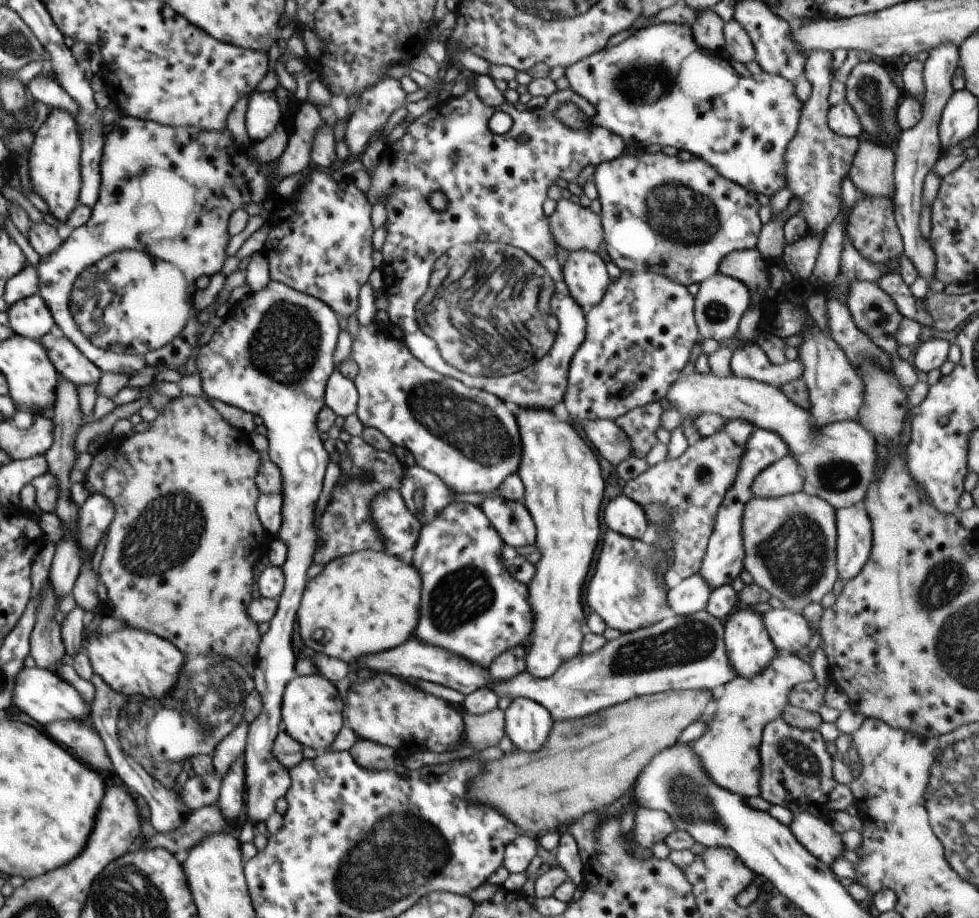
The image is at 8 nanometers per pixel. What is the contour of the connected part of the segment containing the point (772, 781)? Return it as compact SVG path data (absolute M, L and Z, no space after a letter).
M781 716L766 723L761 738L759 755L762 765L759 794L772 805L787 808L794 816L802 810L812 810L812 806L826 806L832 812L842 812L854 803L854 795L848 785L840 783L832 775L833 757L826 749L826 740L818 730L806 730L789 725Z

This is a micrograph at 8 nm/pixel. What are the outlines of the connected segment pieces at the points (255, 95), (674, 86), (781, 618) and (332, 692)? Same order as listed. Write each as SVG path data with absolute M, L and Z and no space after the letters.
M254 91L248 96L245 124L252 140L264 140L270 136L281 116L282 108L274 92Z
M670 22L651 23L643 27L612 48L604 47L602 50L579 60L577 63L566 67L565 76L570 83L570 89L584 97L596 108L595 116L592 118L592 124L607 128L610 132L621 136L625 144L634 144L646 148L650 144L661 144L662 146L674 146L679 151L688 151L695 157L704 159L711 164L724 178L739 184L746 190L755 195L764 194L772 197L779 190L786 186L785 173L785 154L788 144L796 134L801 108L803 102L797 97L795 86L792 81L786 80L780 75L771 75L766 71L757 75L751 75L748 78L740 76L738 72L730 65L730 59L723 52L712 52L700 48L693 37L692 26L689 24L674 24Z
M785 608L770 610L761 617L778 653L806 652L813 633L802 614Z
M320 674L296 675L286 685L281 706L282 730L302 746L317 750L330 749L330 745L344 726L342 710L344 703L333 682Z

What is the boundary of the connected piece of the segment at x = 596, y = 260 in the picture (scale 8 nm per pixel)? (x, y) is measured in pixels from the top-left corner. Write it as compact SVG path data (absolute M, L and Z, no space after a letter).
M574 251L563 268L568 290L586 314L602 300L611 283L606 263L599 254Z

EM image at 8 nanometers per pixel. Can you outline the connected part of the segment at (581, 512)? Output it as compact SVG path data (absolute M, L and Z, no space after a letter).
M515 409L522 443L521 461L518 474L525 486L523 503L533 518L536 527L535 544L540 551L540 560L529 588L529 601L534 615L532 632L528 641L530 650L525 656L526 671L536 679L551 677L563 662L573 659L581 652L585 635L582 588L598 546L600 536L600 508L604 498L606 481L602 477L600 465L588 444L576 433L570 422L560 422L552 410Z

